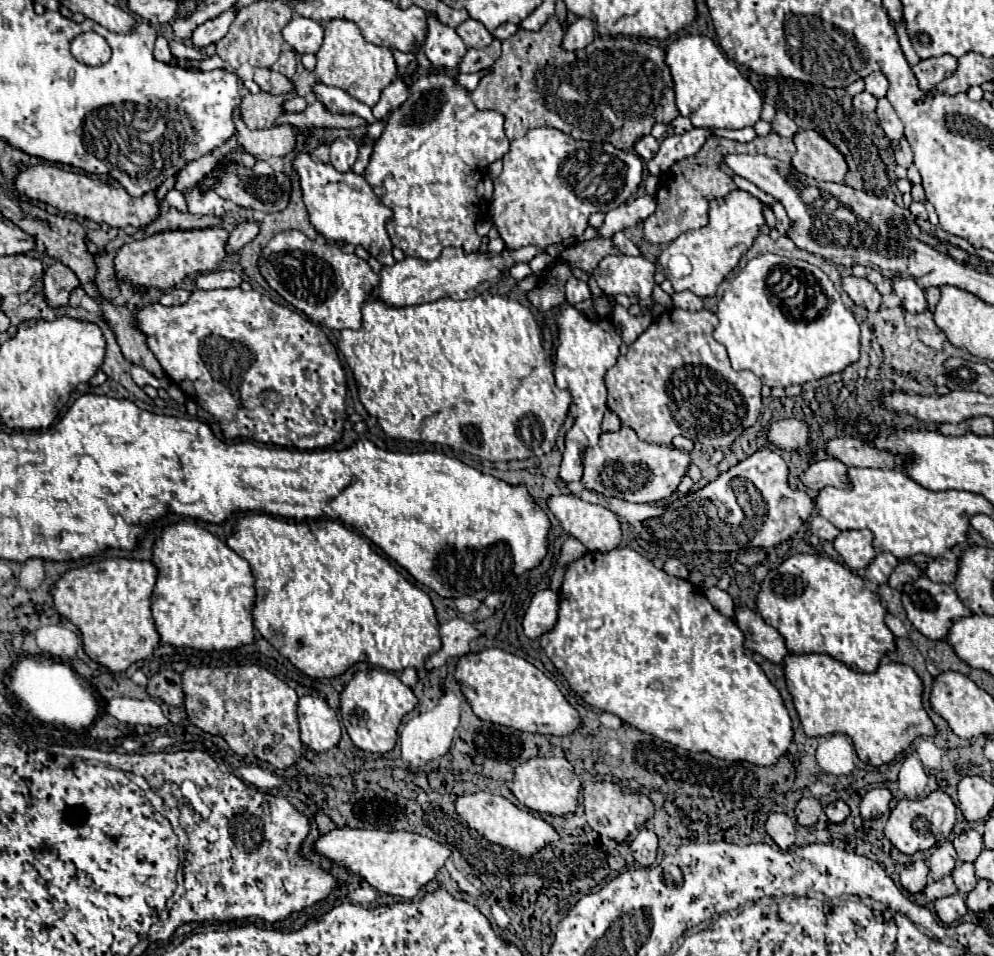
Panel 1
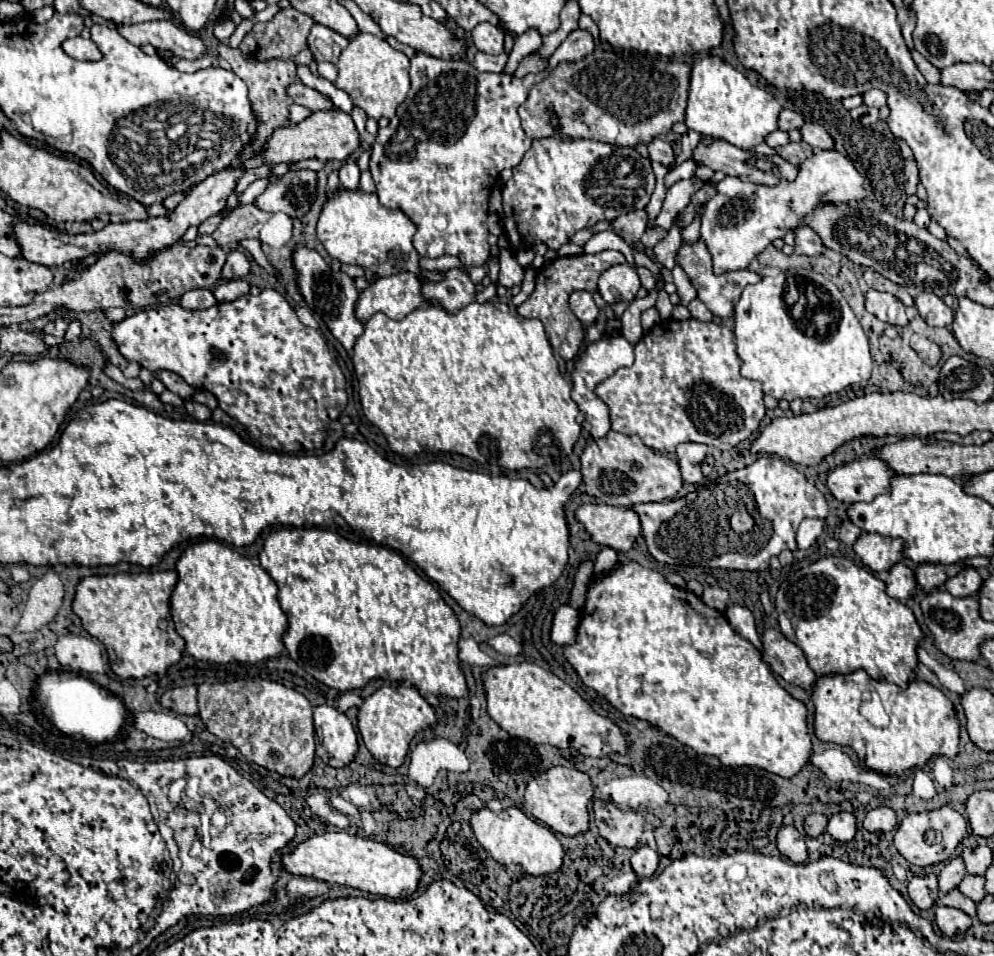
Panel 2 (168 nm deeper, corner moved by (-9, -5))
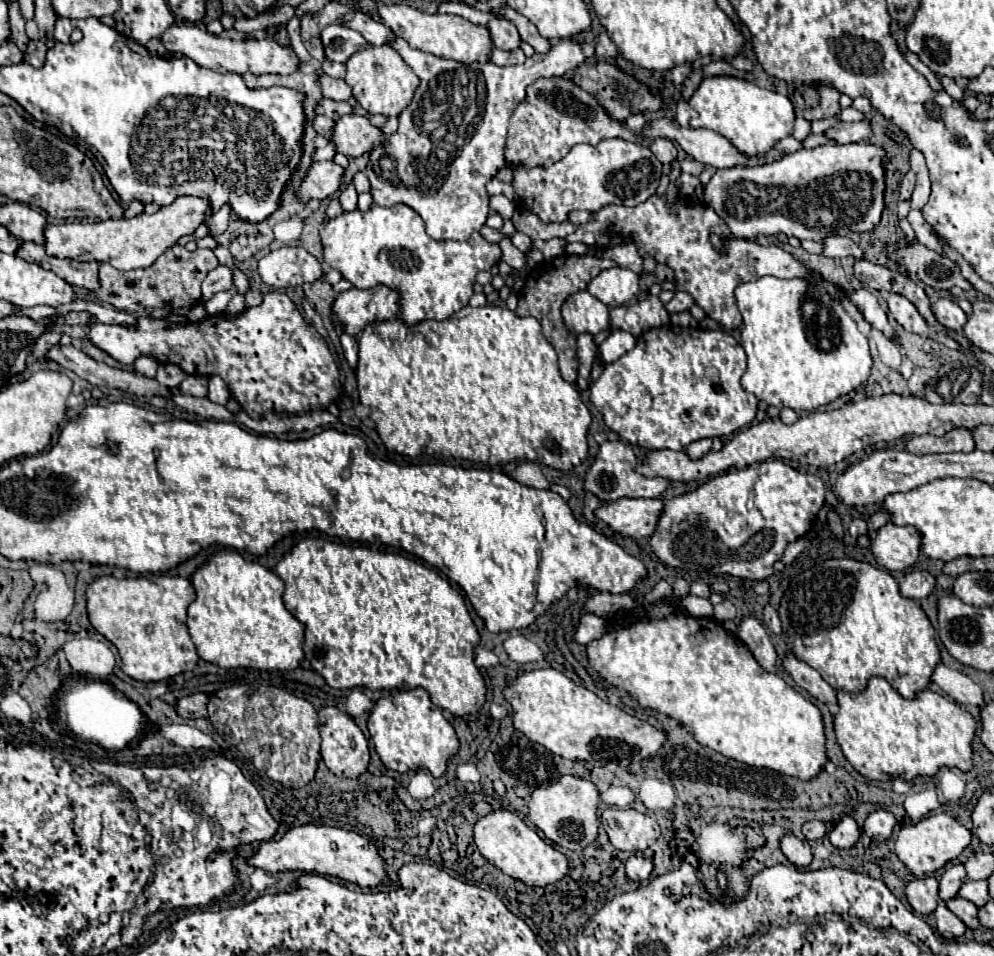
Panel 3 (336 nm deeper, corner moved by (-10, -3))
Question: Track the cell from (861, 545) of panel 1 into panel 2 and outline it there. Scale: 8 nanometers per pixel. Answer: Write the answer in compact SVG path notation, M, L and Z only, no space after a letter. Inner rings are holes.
M861 533L853 545L853 551L863 561L865 567L869 567L875 573L881 573L903 559L903 553L901 553L903 547L905 547L905 541L901 539Z

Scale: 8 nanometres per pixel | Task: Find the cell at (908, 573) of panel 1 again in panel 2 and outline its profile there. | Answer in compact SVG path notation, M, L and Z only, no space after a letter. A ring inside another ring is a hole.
M957 563L953 565L919 565L915 569L917 575L917 585L929 593L933 589L937 589L939 585L943 585L949 577L957 575L961 571L961 567Z

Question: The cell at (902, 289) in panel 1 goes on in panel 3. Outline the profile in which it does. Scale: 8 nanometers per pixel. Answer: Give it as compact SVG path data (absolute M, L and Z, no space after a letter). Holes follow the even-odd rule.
M940 299L932 305L932 311L936 315L936 319L948 327L948 329L954 329L956 333L962 333L966 321L968 321L968 315L952 301L952 299Z

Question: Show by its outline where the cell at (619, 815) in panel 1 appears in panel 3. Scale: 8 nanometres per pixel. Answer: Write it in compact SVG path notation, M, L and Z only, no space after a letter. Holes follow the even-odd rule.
M608 807L602 811L602 825L610 843L626 853L644 851L660 837L658 823L636 809Z

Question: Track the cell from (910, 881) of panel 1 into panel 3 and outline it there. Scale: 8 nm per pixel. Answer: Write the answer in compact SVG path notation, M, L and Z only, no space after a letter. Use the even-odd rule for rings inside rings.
M930 875L914 877L906 885L906 897L916 913L930 915L938 905L938 881Z

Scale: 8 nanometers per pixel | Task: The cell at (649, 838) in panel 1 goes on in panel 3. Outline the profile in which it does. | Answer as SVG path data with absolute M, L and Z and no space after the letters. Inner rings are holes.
M632 855L626 861L626 875L634 883L646 883L652 875L652 861L644 859L642 855Z

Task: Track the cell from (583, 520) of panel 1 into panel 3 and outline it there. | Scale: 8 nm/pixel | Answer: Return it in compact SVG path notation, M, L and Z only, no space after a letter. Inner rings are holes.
M618 499L602 505L596 517L626 537L650 537L662 515L662 499Z

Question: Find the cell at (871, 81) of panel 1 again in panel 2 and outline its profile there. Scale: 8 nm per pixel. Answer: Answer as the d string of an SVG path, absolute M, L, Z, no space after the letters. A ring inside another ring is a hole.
M871 89L871 91L863 93L863 103L869 105L869 107L877 107L879 109L879 107L887 105L887 95L881 89Z

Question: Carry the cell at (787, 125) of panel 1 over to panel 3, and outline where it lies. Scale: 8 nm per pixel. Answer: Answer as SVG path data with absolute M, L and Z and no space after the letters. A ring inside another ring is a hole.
M862 119L858 123L838 121L832 129L826 131L826 135L828 139L834 139L838 143L860 143L860 141L868 141L868 137L872 135L872 129L868 119Z

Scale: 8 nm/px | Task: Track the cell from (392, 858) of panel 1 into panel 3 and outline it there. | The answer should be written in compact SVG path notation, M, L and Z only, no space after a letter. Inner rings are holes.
M326 825L292 827L284 833L282 839L270 839L270 841L260 843L256 853L248 857L246 863L252 867L270 871L270 873L304 871L304 873L340 877L360 887L376 887L380 883L388 883L388 877L384 873L384 863L374 843L370 843L366 837L354 831L346 831L340 827L326 827Z

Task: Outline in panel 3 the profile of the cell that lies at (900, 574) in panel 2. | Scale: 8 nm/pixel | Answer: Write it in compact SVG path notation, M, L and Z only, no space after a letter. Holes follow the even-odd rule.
M910 571L900 583L902 595L916 601L928 597L934 591L934 587L936 587L936 579L928 571Z

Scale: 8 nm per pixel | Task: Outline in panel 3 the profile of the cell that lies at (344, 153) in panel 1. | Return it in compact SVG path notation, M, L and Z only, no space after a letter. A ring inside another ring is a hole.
M346 185L342 191L340 191L340 205L342 205L342 211L354 211L356 209L356 201L358 201L358 193L354 189L354 185Z

